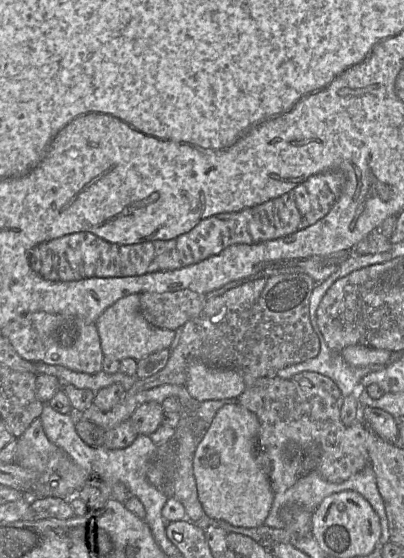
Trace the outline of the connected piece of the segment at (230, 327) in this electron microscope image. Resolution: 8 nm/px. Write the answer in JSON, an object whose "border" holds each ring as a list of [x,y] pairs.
{"border":[[[264,271],[238,281],[244,282],[220,296],[206,299],[199,316],[183,325],[179,343],[161,371],[137,379],[113,409],[102,411],[91,404],[75,417],[90,421],[104,431],[110,430],[131,418],[138,406],[138,393],[165,384],[184,386],[191,363],[234,369],[242,374],[247,387],[258,379],[275,376],[281,369],[319,354],[320,342],[309,318],[309,303],[316,282],[309,274],[304,271]]]}

